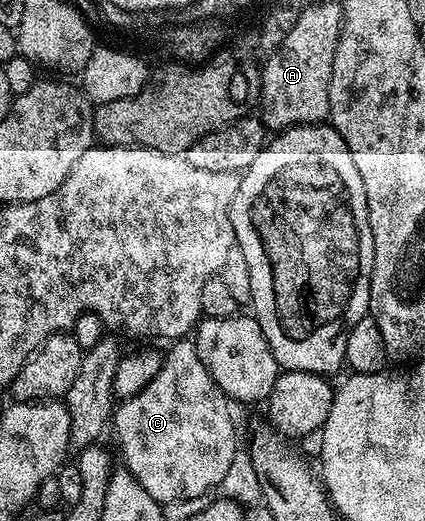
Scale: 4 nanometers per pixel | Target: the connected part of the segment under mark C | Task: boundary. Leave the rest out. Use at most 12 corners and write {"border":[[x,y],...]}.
{"border":[[196,345],[114,409],[124,469],[156,502],[202,497],[239,451]]}

